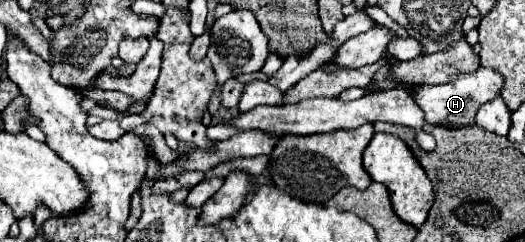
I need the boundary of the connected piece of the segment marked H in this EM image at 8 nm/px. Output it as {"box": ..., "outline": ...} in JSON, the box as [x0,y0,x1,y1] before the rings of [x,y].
{"box":[412,66,504,130],"outline":[[[480,66],[472,74],[456,74],[444,84],[436,86],[416,86],[412,92],[412,100],[422,108],[426,124],[432,126],[442,126],[448,130],[460,130],[460,128],[470,128],[474,126],[474,116],[478,108],[502,94],[504,88],[504,78],[500,72],[492,68]]]}

